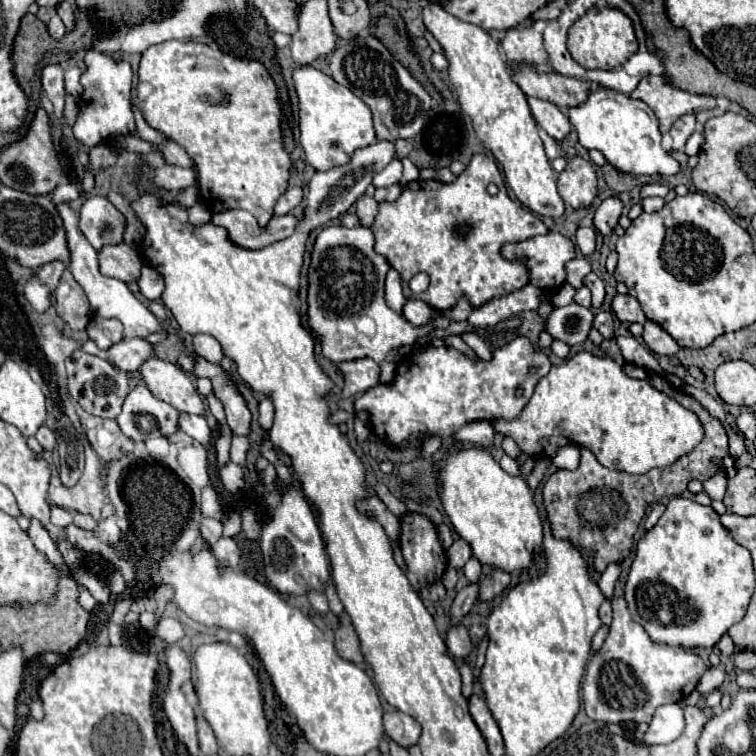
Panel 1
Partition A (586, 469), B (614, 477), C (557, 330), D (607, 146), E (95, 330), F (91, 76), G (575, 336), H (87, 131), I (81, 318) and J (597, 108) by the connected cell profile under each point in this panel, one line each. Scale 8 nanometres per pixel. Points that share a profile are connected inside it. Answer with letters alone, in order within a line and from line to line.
A B
C G
D J
E
F H
I

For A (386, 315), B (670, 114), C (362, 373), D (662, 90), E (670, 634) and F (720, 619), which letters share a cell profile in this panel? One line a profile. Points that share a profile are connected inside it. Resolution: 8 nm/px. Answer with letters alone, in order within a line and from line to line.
A
B D
C
E F

